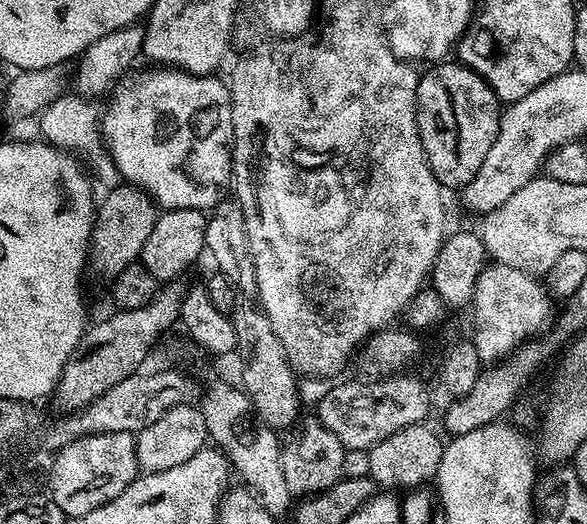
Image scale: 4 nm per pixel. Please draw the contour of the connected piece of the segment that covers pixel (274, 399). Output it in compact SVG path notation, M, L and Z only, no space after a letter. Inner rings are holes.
M222 200L210 211L205 223L205 249L216 271L224 274L234 291L235 301L229 317L235 327L235 356L240 362L241 388L252 402L256 417L274 431L283 432L299 416L299 392L295 382L297 376L274 333L270 319L261 308L246 222L236 201Z

